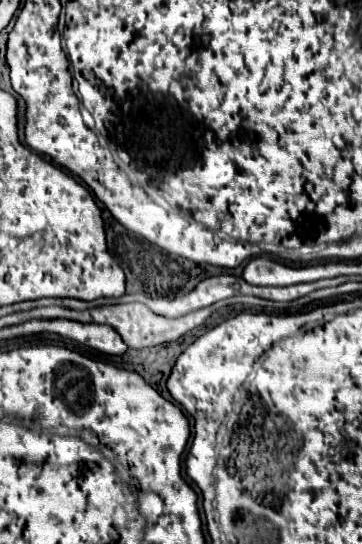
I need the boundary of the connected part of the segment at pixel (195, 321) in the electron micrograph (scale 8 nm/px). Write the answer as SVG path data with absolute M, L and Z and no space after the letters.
M128 303L128 305L106 305L106 307L96 307L94 311L102 311L102 323L110 325L112 329L118 331L118 335L122 337L122 341L132 347L132 349L144 349L144 347L156 347L168 341L176 341L178 337L182 337L184 333L200 327L210 315L212 315L212 307L188 313L184 317L176 317L176 319L168 319L168 317L160 317L156 313L152 313L146 305L142 303Z

